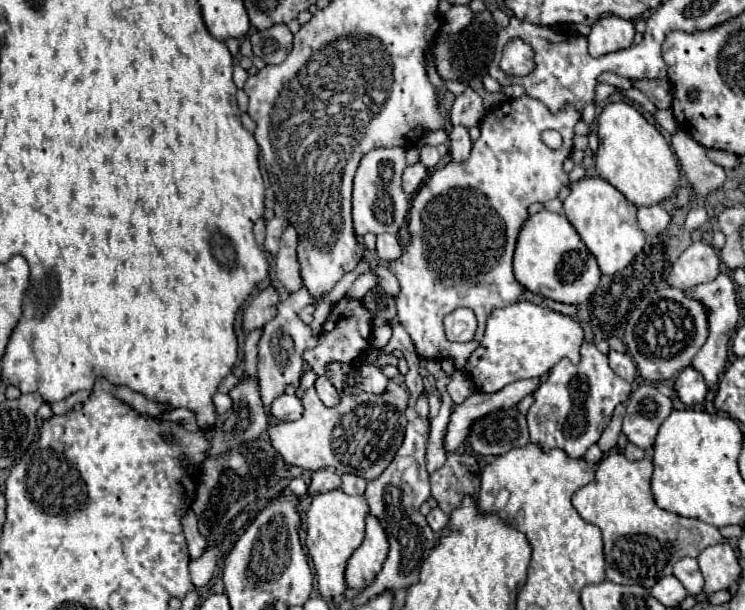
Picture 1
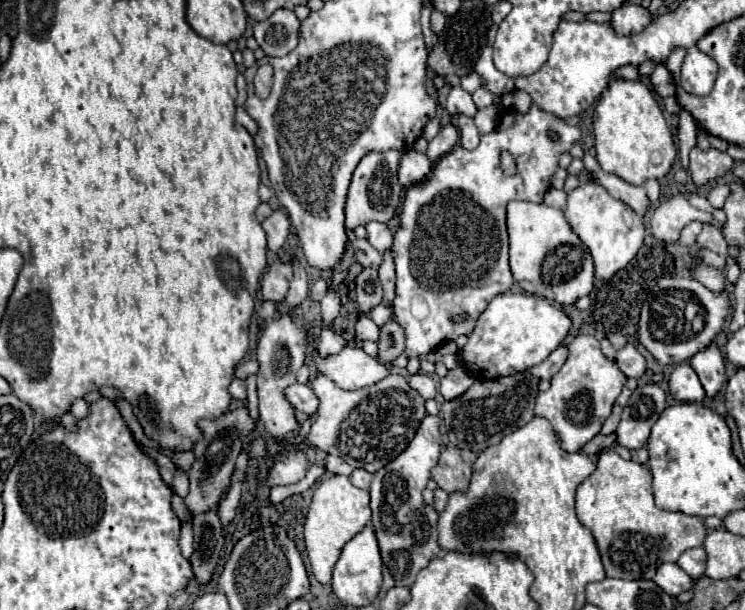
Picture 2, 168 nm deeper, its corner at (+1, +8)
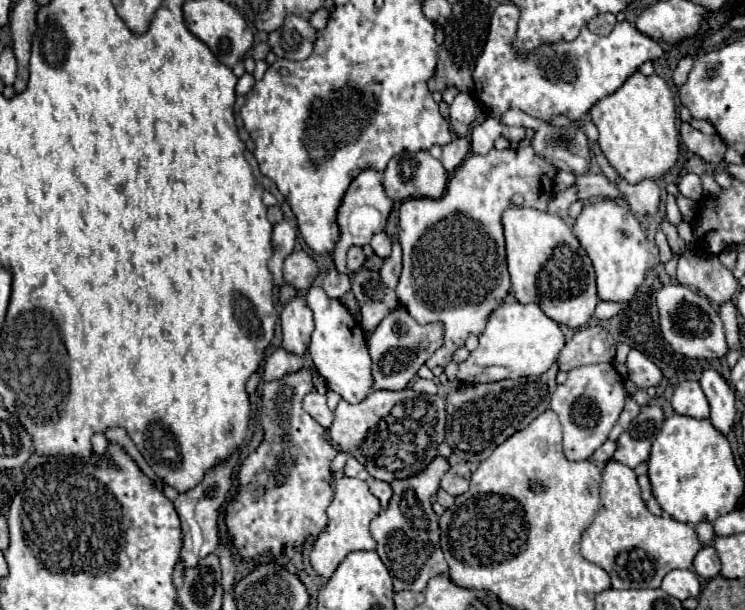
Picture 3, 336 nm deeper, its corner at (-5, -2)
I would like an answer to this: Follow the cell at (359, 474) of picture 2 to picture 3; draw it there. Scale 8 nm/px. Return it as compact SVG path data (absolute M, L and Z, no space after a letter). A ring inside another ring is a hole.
M370 478L368 480L368 486L370 486L370 492L380 498L380 504L382 506L388 506L388 502L392 498L392 486L388 482L380 482L376 478Z

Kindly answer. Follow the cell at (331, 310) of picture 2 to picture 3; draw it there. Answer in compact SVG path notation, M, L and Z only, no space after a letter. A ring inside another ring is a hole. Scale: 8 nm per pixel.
M362 170L348 186L348 190L338 206L338 214L336 214L336 222L340 228L340 240L336 242L336 248L334 248L334 262L340 272L348 272L346 270L346 250L350 246L364 246L370 242L370 236L382 232L386 226L390 208L392 208L392 200L384 192L382 172Z

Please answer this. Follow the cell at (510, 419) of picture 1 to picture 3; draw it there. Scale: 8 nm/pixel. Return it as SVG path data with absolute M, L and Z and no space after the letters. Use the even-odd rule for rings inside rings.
M558 362L550 366L548 372L534 378L500 380L492 384L472 384L452 390L446 398L448 410L448 434L446 444L458 460L480 464L484 462L496 446L508 440L514 432L524 430L538 414L550 406L550 386L556 386Z

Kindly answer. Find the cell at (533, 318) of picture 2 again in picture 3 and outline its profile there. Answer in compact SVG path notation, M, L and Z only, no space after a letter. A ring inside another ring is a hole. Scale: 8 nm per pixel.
M500 304L488 318L484 332L480 334L480 344L470 352L468 360L460 364L458 382L478 384L478 382L498 382L504 378L524 378L544 374L558 358L564 348L566 338L560 326L550 320L538 304Z

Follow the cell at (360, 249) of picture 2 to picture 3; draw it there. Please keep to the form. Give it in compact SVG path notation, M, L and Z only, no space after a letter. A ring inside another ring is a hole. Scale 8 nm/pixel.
M352 246L352 248L348 250L348 270L350 270L350 272L356 272L356 270L364 264L364 260L366 260L366 256L364 256L362 248Z

